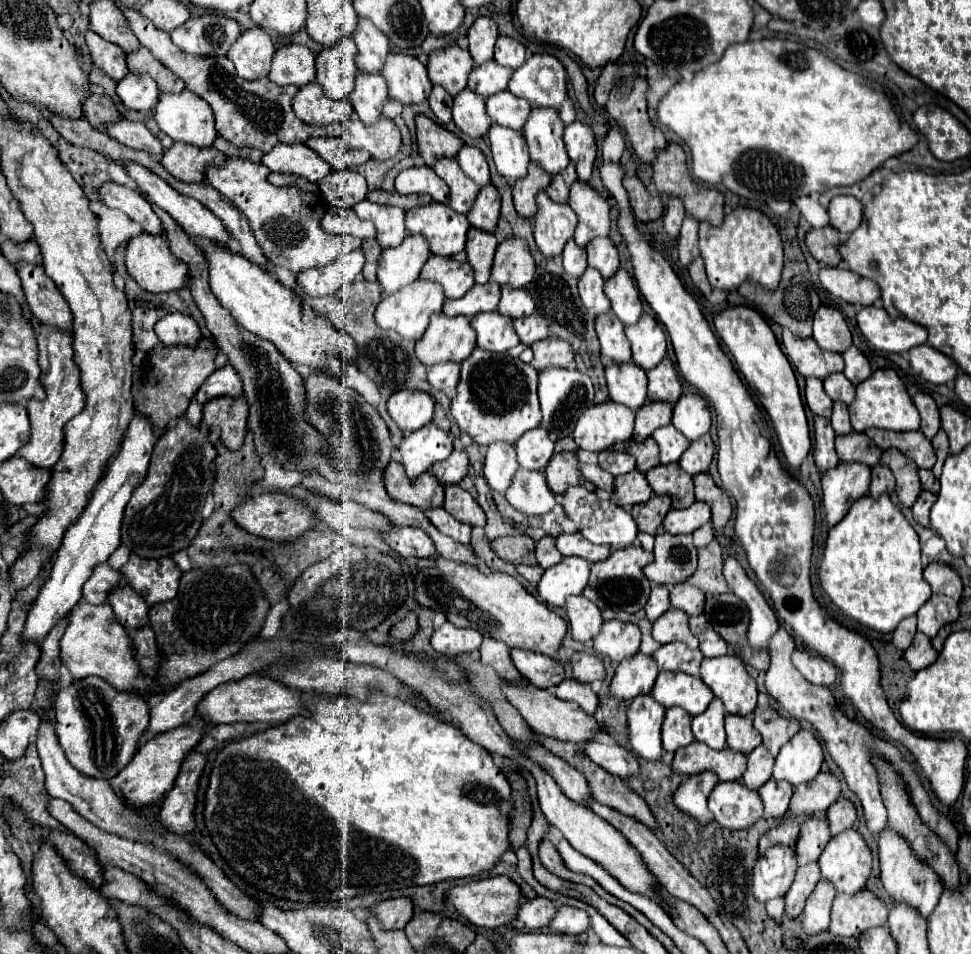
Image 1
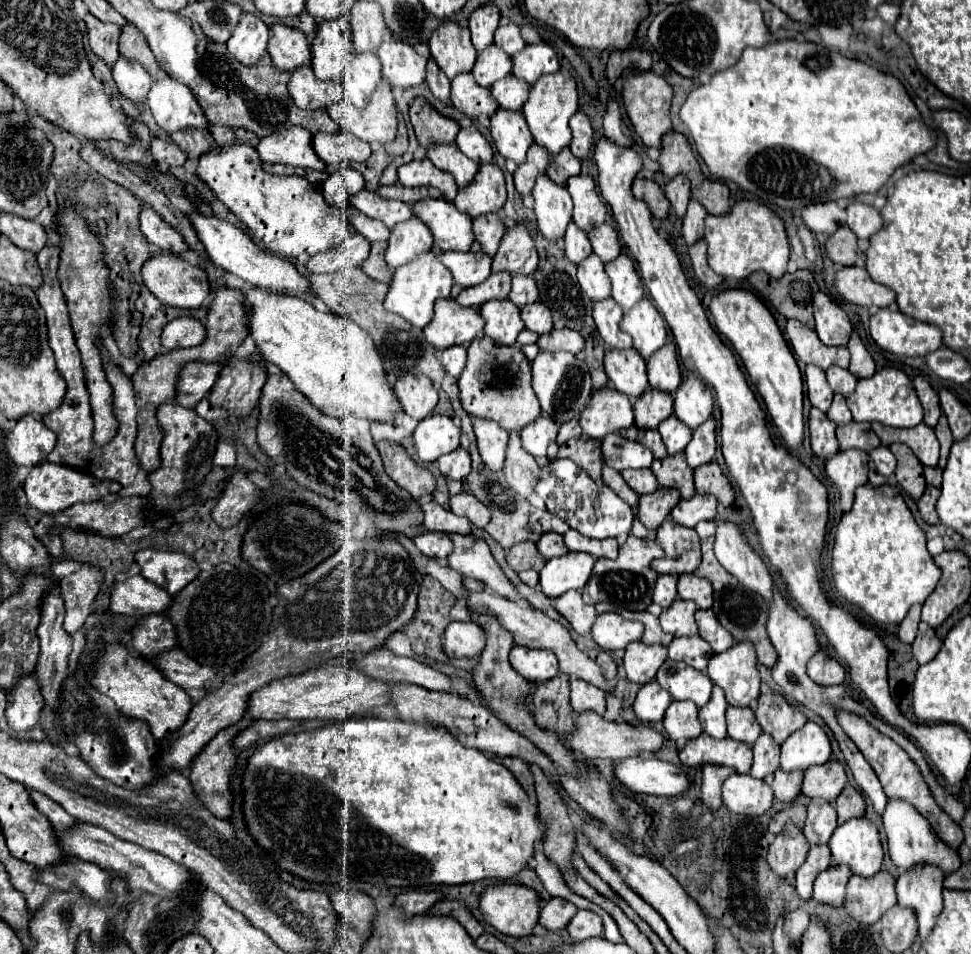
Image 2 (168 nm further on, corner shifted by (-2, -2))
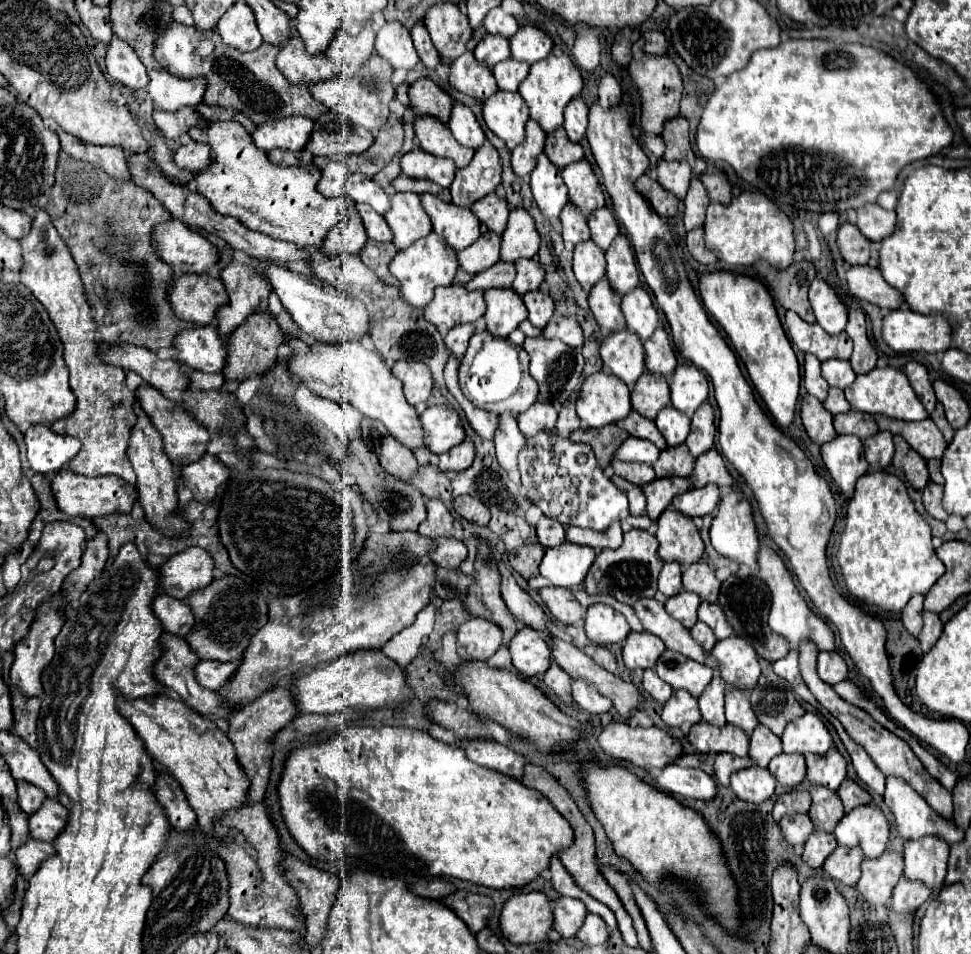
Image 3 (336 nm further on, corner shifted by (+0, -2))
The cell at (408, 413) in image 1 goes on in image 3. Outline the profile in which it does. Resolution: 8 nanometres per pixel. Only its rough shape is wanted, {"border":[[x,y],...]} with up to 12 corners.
{"border":[[399,360],[393,374],[403,382],[405,398],[415,406],[431,396],[427,364]]}

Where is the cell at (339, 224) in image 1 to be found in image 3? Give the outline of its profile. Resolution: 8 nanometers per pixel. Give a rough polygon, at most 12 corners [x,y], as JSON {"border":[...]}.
{"border":[[357,204],[367,236],[391,242],[393,232],[369,204]]}

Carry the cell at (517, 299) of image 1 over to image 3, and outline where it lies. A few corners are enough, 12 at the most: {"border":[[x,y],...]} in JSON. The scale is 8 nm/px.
{"border":[[517,260],[513,290],[537,290],[545,270],[537,260]]}

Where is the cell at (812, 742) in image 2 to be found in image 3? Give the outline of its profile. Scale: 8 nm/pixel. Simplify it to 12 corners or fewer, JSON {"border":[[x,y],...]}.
{"border":[[813,712],[791,720],[783,752],[825,754],[833,744]]}

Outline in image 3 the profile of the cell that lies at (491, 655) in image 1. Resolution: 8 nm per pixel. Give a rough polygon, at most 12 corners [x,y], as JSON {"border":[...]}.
{"border":[[465,538],[467,558],[459,566],[477,582],[465,608],[493,620],[511,642],[517,622],[499,592],[495,546]]}

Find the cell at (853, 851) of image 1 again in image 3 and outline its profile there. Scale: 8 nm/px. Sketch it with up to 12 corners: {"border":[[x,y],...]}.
{"border":[[865,804],[835,828],[843,846],[877,858],[889,842],[889,820]]}

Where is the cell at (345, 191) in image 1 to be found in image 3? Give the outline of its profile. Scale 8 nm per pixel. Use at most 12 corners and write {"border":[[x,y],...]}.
{"border":[[329,162],[321,168],[317,190],[323,196],[345,196],[347,166]]}

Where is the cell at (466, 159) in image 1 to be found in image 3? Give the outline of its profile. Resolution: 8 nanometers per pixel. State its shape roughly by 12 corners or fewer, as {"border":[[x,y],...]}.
{"border":[[453,104],[449,128],[463,146],[485,142],[475,114]]}

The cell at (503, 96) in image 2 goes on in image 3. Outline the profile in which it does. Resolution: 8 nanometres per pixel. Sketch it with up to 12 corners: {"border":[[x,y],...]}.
{"border":[[523,60],[495,64],[499,90],[515,92],[529,72]]}

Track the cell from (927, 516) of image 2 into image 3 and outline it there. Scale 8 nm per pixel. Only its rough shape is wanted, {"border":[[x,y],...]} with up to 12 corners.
{"border":[[929,482],[923,506],[933,518],[947,520],[943,510],[943,486]]}

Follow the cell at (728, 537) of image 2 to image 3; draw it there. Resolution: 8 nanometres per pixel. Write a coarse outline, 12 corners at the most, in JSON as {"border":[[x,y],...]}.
{"border":[[743,492],[721,498],[711,544],[725,558],[757,566],[759,538]]}

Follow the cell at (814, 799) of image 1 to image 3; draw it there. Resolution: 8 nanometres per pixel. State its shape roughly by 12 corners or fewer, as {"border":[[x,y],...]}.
{"border":[[833,746],[825,756],[805,756],[811,784],[837,790],[845,758]]}

